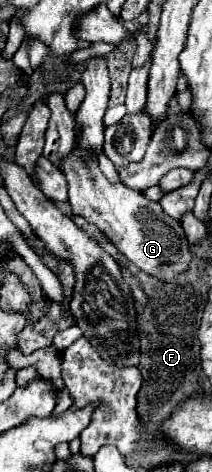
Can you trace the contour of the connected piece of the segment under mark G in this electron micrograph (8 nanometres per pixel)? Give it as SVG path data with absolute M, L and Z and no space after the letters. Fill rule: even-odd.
M77 141L73 145L73 159L61 163L61 171L69 183L69 203L73 215L85 217L89 223L97 225L101 233L141 271L169 281L183 273L191 261L189 245L181 223L163 213L157 201L149 201L141 191L133 191L123 183L109 183L107 177L97 167L85 167L81 155L77 155Z

